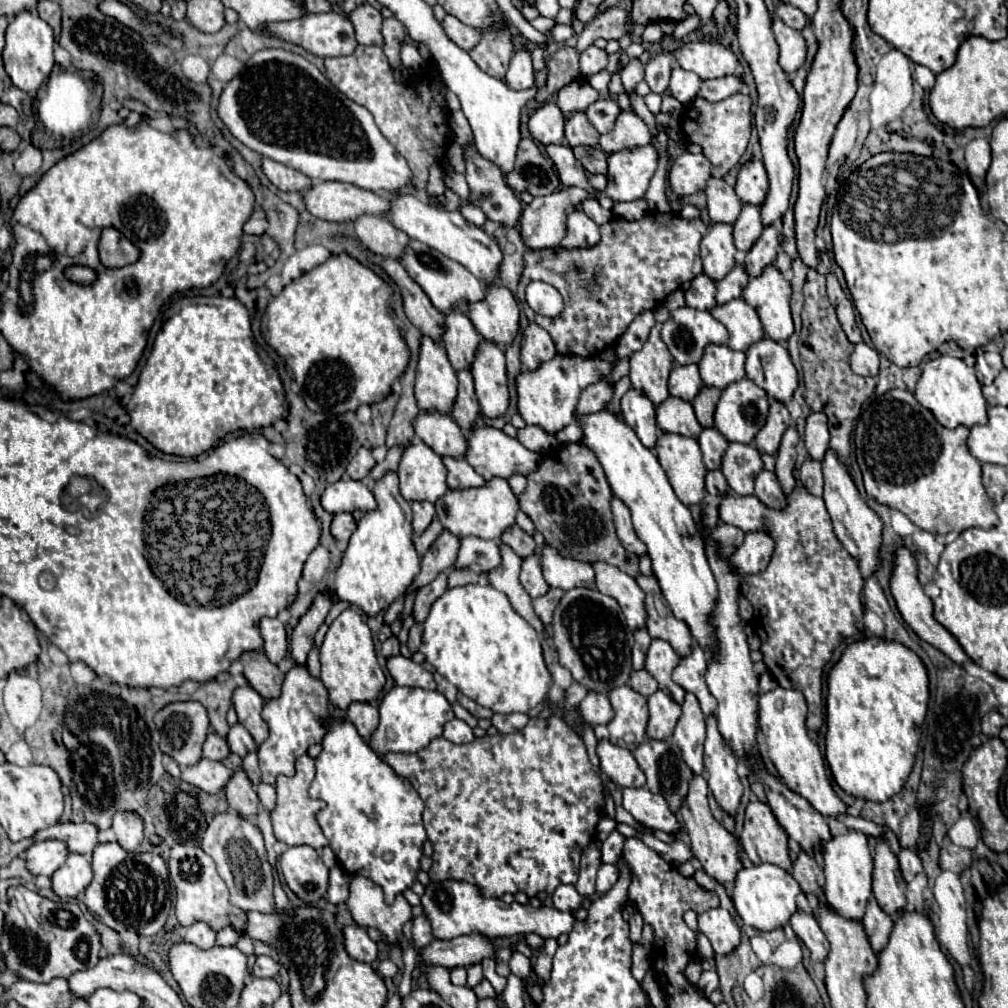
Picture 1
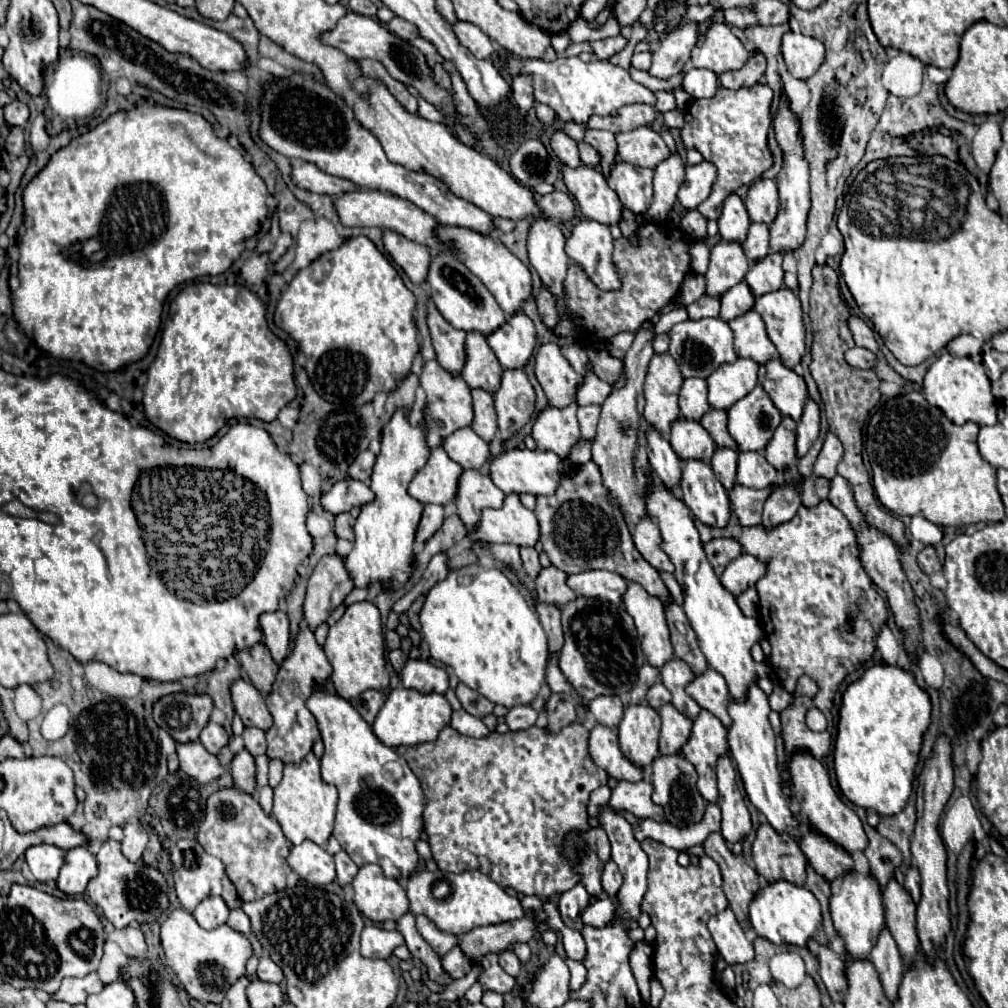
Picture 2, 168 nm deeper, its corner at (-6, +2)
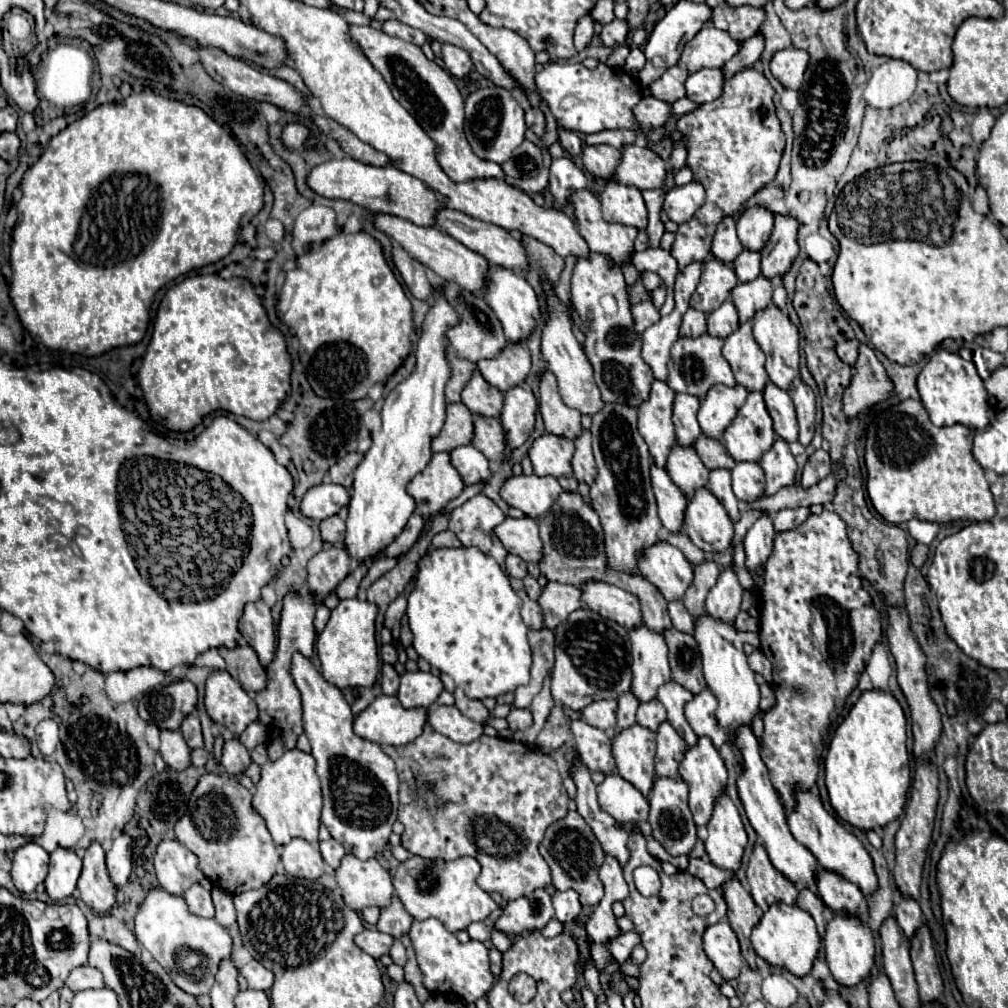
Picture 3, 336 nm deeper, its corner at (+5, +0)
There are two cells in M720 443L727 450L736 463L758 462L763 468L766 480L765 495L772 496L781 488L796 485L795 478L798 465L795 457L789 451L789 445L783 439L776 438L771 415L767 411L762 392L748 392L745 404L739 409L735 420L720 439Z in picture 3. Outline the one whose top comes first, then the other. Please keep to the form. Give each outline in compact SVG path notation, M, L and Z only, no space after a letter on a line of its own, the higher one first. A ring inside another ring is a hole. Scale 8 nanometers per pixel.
M748 392L745 404L720 439L736 463L758 462L776 441L762 392Z
M776 438L769 451L763 454L761 460L758 461L765 474L765 495L776 495L781 488L798 483L795 478L798 465L789 450L786 441Z

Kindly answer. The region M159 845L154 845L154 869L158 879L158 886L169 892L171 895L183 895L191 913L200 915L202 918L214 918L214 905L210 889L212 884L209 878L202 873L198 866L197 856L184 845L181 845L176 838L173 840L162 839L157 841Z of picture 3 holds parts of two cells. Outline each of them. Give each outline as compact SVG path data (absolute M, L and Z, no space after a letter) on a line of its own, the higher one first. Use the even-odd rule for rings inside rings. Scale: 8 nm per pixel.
M176 838L162 839L154 845L154 869L158 886L171 895L181 895L194 883L199 883L207 890L212 889L209 878L198 866L197 856Z
M194 883L182 895L191 913L200 915L202 918L214 918L215 909L211 892L206 887L202 887L199 883Z

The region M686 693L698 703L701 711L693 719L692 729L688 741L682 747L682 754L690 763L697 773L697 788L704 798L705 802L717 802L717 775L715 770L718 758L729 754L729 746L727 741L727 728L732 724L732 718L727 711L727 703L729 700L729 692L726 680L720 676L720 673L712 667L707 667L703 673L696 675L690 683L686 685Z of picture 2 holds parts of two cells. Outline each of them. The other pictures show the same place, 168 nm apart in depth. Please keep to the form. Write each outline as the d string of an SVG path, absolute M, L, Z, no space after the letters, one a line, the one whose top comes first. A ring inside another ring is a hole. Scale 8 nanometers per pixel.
M707 667L703 673L696 675L686 685L686 693L700 705L715 715L724 727L732 724L732 718L727 711L729 692L726 680L712 667Z
M701 709L693 719L688 741L684 743L682 754L697 773L697 788L705 802L717 802L717 775L715 770L718 758L729 754L727 727L712 715Z

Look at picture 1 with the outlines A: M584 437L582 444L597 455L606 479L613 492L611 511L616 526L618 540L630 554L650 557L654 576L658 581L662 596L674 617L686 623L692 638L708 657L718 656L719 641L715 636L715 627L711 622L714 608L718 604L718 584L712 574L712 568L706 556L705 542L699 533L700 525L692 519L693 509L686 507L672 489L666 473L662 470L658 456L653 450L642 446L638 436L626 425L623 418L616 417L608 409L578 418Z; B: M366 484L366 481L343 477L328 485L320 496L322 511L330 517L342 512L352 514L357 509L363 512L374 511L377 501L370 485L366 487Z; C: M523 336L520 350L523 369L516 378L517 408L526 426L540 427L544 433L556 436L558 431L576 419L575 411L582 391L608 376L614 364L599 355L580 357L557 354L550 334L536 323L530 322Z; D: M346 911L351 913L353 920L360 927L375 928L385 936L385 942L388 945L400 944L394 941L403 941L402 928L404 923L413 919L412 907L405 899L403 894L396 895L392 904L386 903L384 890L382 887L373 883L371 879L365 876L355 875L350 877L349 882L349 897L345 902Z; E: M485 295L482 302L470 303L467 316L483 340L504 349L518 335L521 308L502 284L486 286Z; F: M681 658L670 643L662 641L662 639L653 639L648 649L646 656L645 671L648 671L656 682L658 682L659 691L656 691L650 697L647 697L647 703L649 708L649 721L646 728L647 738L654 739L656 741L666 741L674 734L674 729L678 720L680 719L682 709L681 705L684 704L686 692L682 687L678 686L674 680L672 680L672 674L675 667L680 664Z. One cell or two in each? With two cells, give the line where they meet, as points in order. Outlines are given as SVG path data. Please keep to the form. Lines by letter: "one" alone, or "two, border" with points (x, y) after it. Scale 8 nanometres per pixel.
A: two, border (613, 497), (619, 498), (627, 506), (632, 526), (637, 537), (645, 545), (647, 553)
B: one
C: two, border (556, 354), (531, 371), (522, 369)
D: one
E: one
F: two, border (659, 690), (663, 690), (680, 706)

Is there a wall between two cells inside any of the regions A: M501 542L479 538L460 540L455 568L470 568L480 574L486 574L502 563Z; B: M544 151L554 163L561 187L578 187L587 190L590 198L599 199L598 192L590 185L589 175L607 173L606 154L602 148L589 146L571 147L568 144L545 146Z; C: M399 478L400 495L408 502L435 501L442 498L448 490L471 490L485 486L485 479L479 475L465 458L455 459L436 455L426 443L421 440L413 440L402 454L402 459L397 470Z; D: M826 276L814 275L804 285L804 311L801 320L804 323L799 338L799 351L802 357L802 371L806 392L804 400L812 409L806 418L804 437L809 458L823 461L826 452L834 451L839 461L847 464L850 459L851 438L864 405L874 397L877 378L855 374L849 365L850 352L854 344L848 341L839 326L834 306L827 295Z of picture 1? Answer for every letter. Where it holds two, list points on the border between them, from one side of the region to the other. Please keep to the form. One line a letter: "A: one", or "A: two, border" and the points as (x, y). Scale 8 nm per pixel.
A: one
B: two, border (571, 147), (574, 157), (588, 175)
C: two, border (443, 458), (442, 462), (446, 469), (446, 486), (449, 489)
D: two, border (812, 412), (819, 411), (826, 417), (830, 437), (829, 449)

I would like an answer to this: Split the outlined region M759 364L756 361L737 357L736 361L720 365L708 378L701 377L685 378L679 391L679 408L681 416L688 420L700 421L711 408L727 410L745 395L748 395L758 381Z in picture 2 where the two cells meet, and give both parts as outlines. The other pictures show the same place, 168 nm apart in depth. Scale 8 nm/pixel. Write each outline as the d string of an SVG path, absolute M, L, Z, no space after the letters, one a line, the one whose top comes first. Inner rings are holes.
M737 357L732 363L720 365L706 378L710 408L727 410L748 395L759 384L758 368L756 361L745 357Z
M701 377L685 378L679 391L679 408L681 416L688 420L700 421L711 408L707 399L706 379Z

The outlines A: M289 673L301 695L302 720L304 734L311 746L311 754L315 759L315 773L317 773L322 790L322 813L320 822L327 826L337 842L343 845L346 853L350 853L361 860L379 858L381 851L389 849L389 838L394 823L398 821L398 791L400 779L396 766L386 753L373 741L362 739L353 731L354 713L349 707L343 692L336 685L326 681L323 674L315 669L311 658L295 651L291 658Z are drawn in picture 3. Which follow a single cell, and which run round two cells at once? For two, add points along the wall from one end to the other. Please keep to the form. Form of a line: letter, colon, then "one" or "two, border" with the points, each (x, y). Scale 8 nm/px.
A: one

